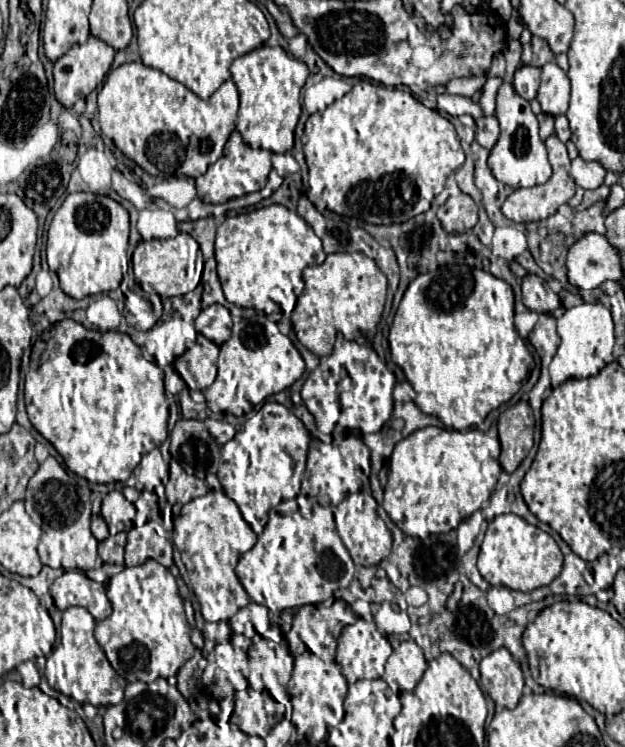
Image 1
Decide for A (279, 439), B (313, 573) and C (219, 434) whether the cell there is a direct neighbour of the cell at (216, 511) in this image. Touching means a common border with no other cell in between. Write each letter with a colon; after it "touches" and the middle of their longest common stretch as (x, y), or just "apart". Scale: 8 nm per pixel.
A: touches (240, 512)
B: touches (238, 576)
C: apart

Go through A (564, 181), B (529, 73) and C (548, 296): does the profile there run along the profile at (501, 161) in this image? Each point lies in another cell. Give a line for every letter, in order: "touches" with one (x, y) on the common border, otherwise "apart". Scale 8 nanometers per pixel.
A: touches (551, 170)
B: touches (518, 93)
C: apart

